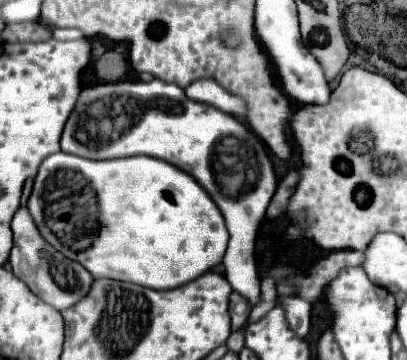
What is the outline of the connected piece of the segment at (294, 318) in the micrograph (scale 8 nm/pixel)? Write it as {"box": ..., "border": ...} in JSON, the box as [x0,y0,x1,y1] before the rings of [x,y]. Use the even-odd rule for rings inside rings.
{"box":[283,297,311,337],"border":[[[289,297],[283,301],[287,321],[299,337],[307,337],[311,329],[311,303],[301,297]]]}

